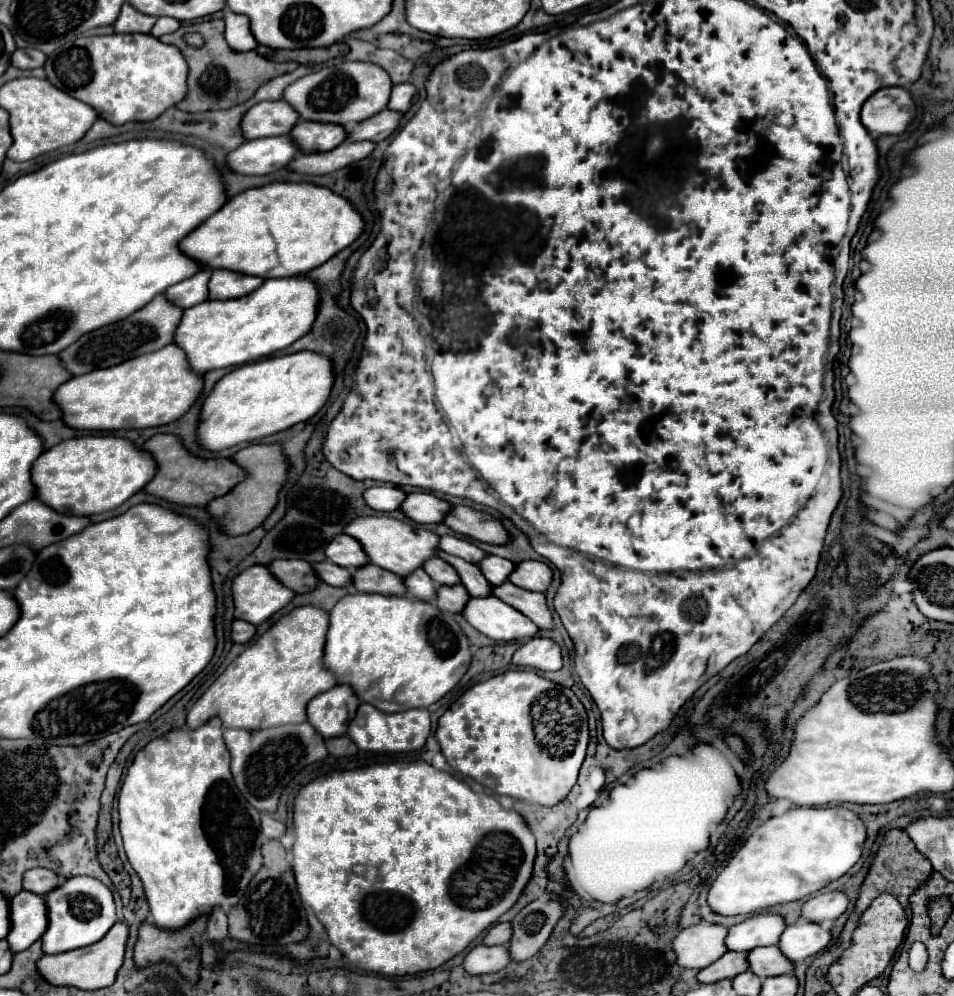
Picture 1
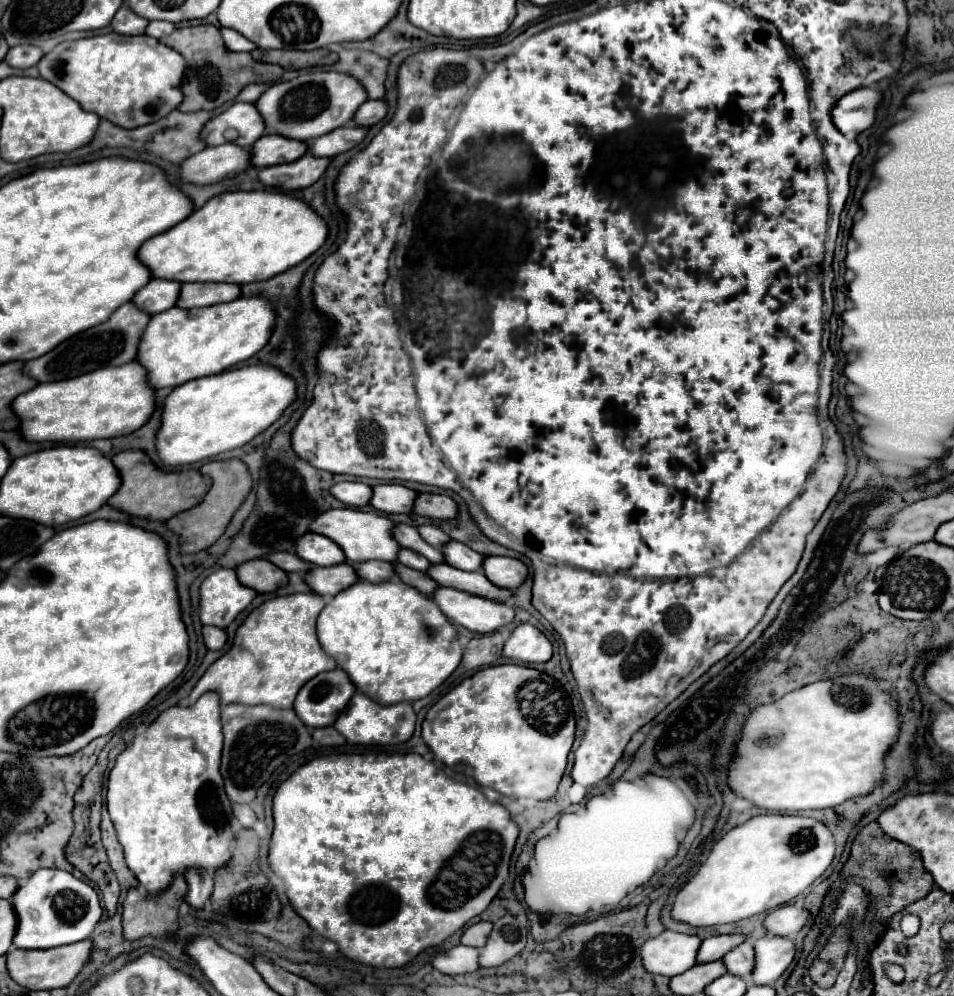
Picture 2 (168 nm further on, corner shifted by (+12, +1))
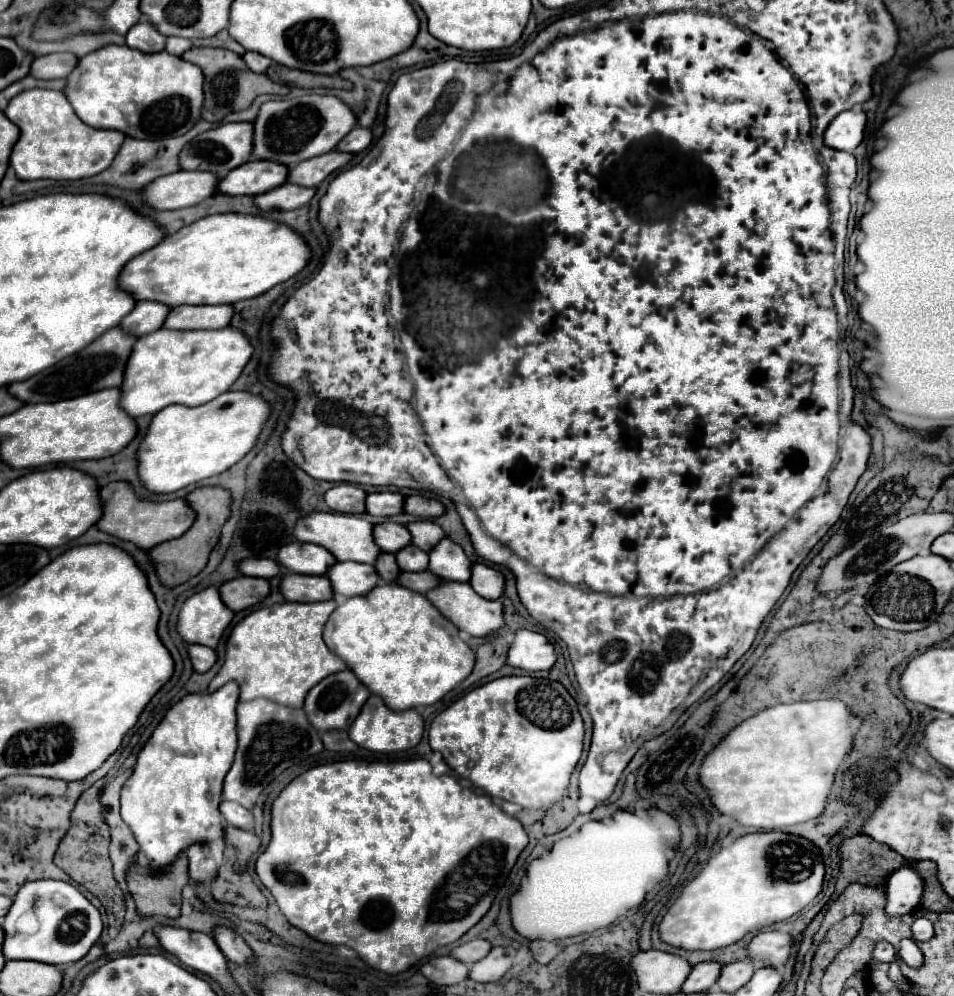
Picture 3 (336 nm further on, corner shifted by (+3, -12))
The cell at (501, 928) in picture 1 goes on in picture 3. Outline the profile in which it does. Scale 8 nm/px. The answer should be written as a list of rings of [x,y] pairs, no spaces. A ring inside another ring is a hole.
[[[472,940],[472,942],[466,942],[458,948],[454,948],[452,956],[458,956],[466,964],[474,964],[474,962],[486,958],[486,954],[490,950],[492,950],[492,944],[488,940]]]

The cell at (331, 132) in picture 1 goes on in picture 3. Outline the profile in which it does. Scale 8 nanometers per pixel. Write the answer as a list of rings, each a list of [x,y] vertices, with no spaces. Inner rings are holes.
[[[250,160],[238,170],[232,170],[224,176],[218,192],[228,196],[256,196],[274,186],[280,186],[288,178],[286,164],[270,162],[270,160]]]

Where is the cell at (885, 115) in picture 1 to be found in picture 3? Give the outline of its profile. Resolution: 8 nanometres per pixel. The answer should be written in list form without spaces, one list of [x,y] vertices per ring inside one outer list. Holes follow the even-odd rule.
[[[852,108],[852,110],[840,112],[830,122],[830,126],[826,128],[824,142],[830,148],[854,152],[860,146],[860,142],[864,140],[866,122],[868,122],[868,116],[866,116],[866,112],[862,108],[856,108],[856,110]]]

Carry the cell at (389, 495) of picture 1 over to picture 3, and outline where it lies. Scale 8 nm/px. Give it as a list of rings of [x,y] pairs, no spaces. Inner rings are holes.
[[[338,484],[324,494],[326,504],[334,512],[342,514],[364,514],[366,512],[366,492],[354,484]]]

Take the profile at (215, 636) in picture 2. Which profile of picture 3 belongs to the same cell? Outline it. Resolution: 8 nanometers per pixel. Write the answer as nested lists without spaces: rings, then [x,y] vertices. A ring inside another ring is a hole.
[[[190,646],[188,652],[190,652],[196,672],[208,672],[216,664],[216,658],[218,658],[216,650],[208,646]]]

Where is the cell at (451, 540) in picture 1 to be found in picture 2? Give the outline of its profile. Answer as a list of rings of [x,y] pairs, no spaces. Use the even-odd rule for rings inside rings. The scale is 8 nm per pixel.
[[[419,525],[417,527],[419,529],[419,533],[421,533],[421,537],[423,537],[423,541],[427,541],[429,545],[433,545],[433,547],[443,547],[447,541],[449,541],[449,537],[437,527],[437,525]]]

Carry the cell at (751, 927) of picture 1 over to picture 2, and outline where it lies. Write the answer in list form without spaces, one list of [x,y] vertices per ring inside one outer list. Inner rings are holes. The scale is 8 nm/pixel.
[[[717,935],[717,937],[709,937],[709,939],[705,939],[701,943],[701,947],[697,951],[697,963],[719,961],[727,951],[731,951],[733,947],[737,947],[743,941],[745,941],[743,935]]]

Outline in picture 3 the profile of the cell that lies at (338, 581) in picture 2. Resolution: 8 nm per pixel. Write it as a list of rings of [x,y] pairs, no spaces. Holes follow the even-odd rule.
[[[288,572],[282,578],[282,594],[290,602],[326,602],[334,600],[334,588],[326,576],[302,576]]]

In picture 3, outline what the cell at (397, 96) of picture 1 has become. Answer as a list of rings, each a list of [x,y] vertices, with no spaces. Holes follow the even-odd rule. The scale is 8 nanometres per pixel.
[[[356,126],[356,128],[354,128],[354,130],[352,130],[352,132],[338,144],[336,150],[358,154],[358,152],[366,150],[370,144],[372,144],[372,130],[370,130],[370,128]]]

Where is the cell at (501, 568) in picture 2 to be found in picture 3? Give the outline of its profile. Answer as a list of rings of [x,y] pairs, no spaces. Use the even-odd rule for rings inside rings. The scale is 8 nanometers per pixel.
[[[474,564],[470,586],[474,586],[474,590],[478,590],[478,594],[484,598],[500,600],[506,590],[506,578],[502,572],[490,568],[488,564]]]

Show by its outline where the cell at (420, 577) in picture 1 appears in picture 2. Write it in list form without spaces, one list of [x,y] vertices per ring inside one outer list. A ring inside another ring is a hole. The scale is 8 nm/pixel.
[[[345,561],[349,563],[359,575],[361,581],[369,581],[369,583],[381,583],[381,581],[387,581],[391,577],[395,577],[393,573],[393,565],[391,563],[385,563],[385,561],[361,561],[361,565],[353,565],[351,561]]]

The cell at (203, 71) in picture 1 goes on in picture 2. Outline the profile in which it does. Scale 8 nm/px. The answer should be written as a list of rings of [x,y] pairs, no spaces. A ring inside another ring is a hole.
[[[197,25],[197,27],[183,27],[171,33],[169,37],[161,39],[163,45],[177,49],[187,61],[187,73],[183,77],[183,103],[179,105],[181,111],[199,111],[199,109],[215,109],[225,101],[231,101],[239,95],[239,91],[249,83],[267,83],[279,81],[283,69],[277,65],[261,65],[253,61],[249,53],[233,53],[225,49],[221,41],[219,27],[215,25]]]

